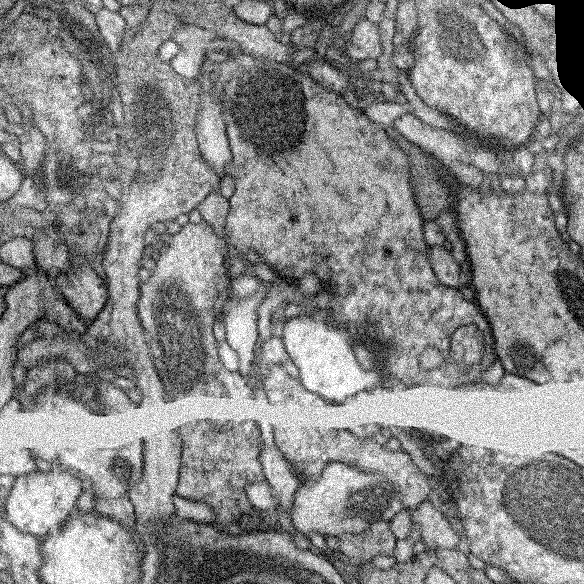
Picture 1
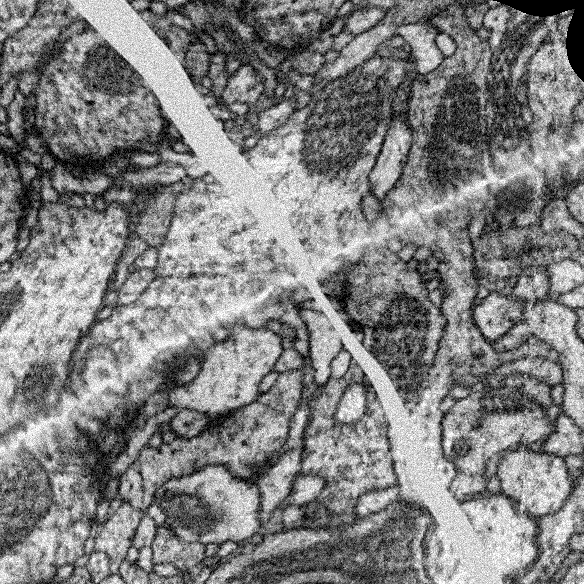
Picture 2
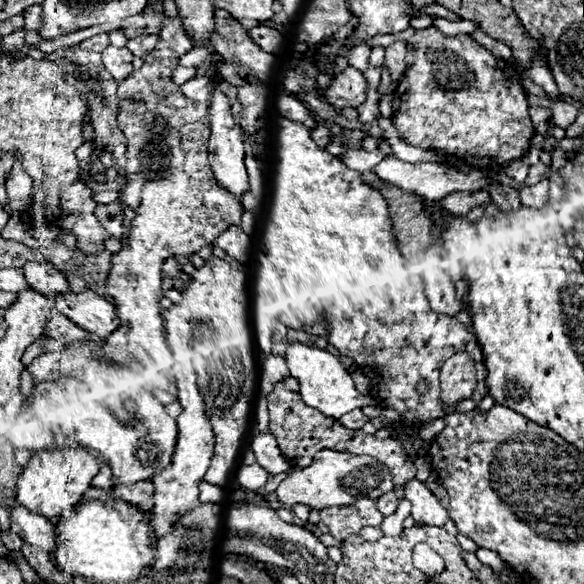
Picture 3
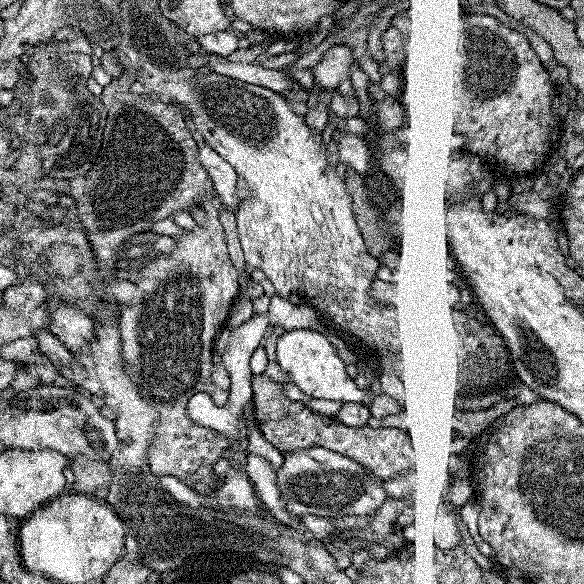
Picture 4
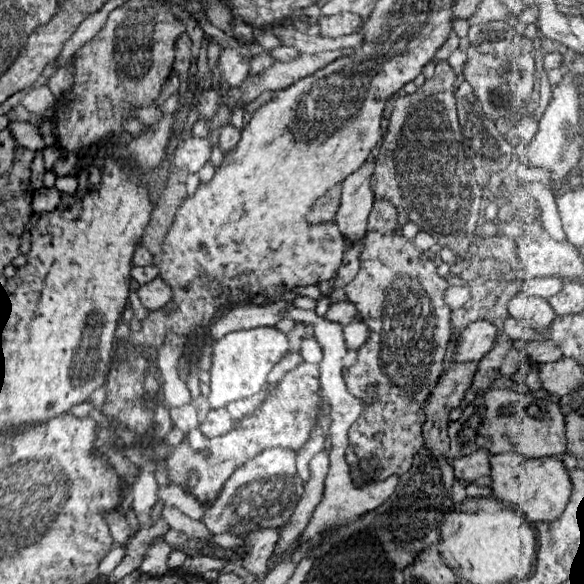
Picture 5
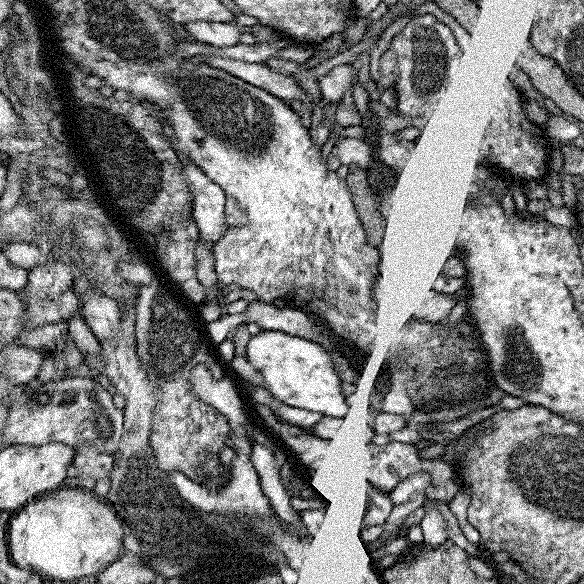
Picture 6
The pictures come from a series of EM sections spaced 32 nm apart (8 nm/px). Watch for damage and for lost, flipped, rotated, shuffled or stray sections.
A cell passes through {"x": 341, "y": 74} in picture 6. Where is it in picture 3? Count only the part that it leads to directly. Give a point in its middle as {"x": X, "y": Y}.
{"x": 350, "y": 90}

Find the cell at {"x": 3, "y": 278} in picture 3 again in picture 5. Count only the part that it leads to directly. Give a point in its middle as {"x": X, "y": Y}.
{"x": 546, "y": 287}

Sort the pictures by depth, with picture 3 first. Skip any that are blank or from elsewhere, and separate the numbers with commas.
3, 1, 2, 4, 6, 5

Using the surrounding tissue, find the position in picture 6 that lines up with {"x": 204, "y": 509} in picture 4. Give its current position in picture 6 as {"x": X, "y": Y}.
{"x": 217, "y": 512}

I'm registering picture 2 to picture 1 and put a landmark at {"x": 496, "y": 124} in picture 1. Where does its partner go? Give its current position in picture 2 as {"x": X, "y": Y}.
{"x": 81, "y": 144}

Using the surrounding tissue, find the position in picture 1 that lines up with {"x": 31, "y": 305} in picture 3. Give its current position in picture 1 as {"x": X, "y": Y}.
{"x": 33, "y": 282}

